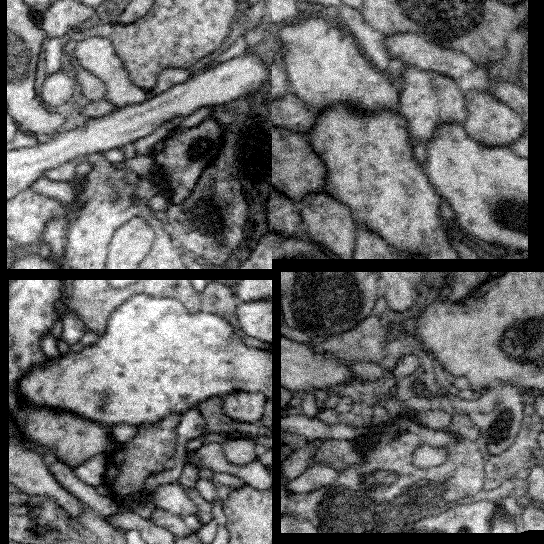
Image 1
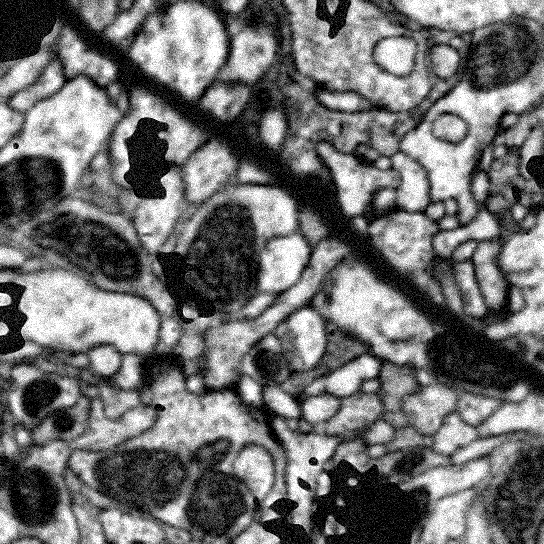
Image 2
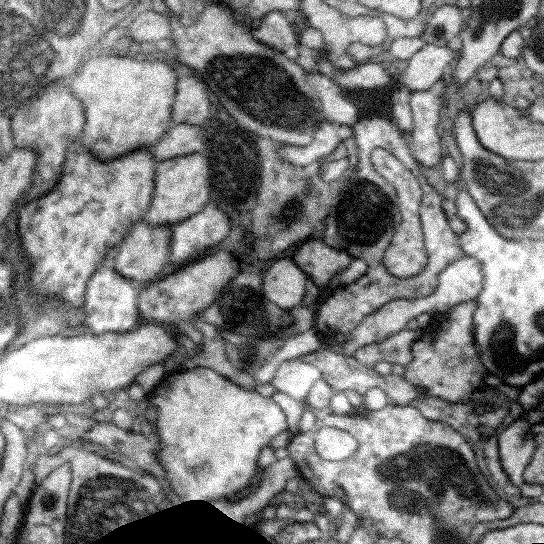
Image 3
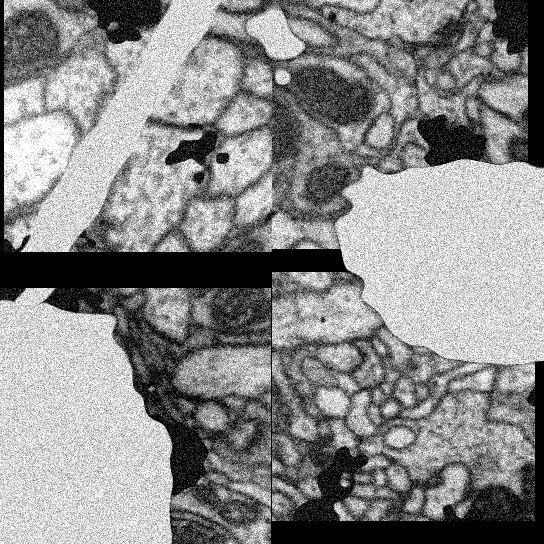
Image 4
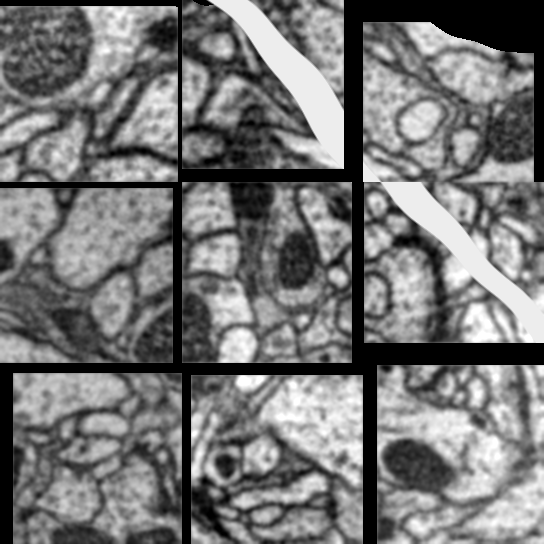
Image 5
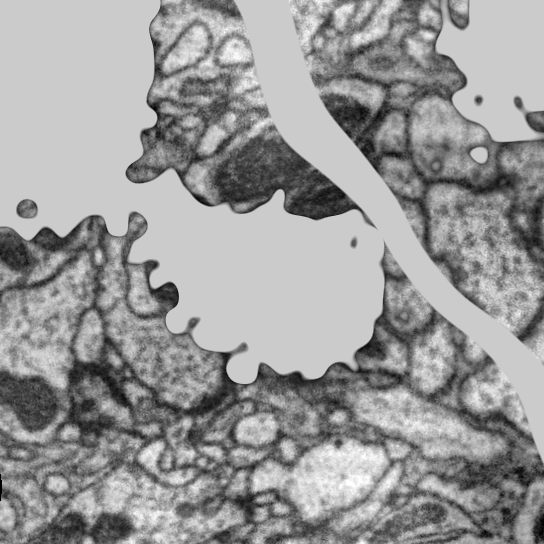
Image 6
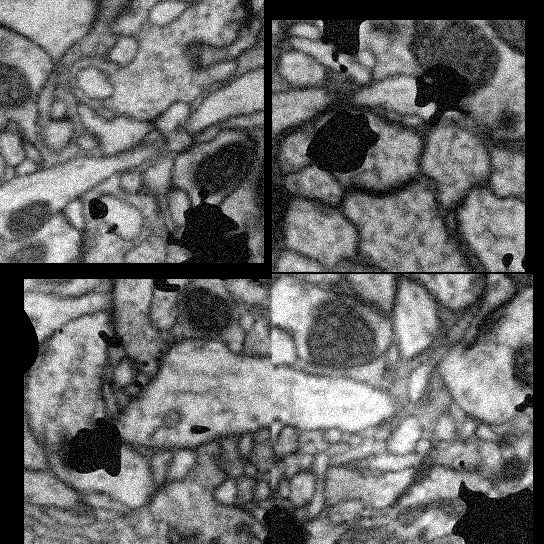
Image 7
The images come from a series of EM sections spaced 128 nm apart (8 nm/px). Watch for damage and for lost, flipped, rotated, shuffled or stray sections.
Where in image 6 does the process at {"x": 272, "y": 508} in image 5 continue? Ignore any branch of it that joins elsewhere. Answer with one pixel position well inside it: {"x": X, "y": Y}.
{"x": 340, "y": 472}

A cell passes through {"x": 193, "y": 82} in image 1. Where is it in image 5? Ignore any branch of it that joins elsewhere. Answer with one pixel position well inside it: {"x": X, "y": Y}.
{"x": 316, "y": 151}

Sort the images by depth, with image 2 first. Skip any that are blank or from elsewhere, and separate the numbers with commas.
2, 5, 1, 7, 4, 6, 3

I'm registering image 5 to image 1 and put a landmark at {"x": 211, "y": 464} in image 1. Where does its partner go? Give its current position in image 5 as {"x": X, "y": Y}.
{"x": 290, "y": 527}

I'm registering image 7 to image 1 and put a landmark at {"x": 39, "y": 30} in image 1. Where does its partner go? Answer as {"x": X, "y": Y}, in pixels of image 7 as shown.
{"x": 43, "y": 60}

